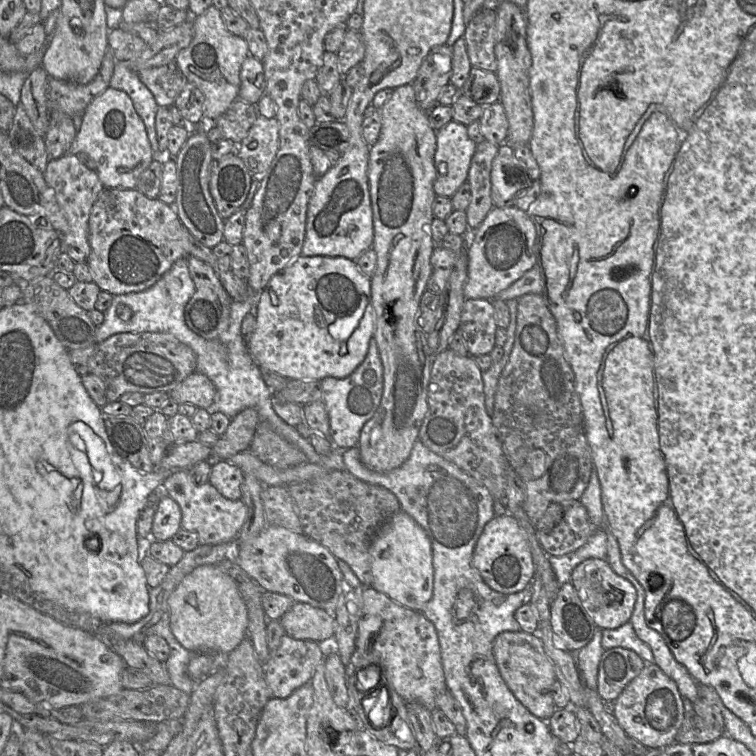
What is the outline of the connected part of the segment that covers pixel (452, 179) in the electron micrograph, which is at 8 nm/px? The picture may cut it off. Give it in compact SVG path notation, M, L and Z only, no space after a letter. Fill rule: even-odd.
M454 120L436 131L436 144L434 163L437 176L434 191L438 196L451 198L468 179L471 159L477 144L470 139L467 125ZM442 162L448 165L446 175L438 173L438 165Z

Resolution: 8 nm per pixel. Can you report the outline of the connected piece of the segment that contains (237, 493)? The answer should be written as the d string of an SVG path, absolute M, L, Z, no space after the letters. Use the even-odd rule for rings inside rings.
M226 460L214 462L209 483L227 499L241 500L243 481L243 472L238 466Z

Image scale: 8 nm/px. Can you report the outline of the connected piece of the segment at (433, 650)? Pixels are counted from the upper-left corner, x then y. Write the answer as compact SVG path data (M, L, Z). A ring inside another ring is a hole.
M372 586L363 588L362 599L363 616L359 623L356 638L356 650L360 651L361 653L366 653L367 656L379 656L379 665L369 664L359 671L356 671L356 668L347 668L346 670L346 684L348 695L351 695L348 702L348 710L358 722L358 729L361 727L361 721L358 713L356 712L356 698L363 701L364 713L366 715L366 718L369 720L369 723L371 724L369 711L367 708L368 701L366 701L365 699L368 698L372 691L384 692L380 687L384 687L384 685L380 683L381 670L385 674L387 686L394 689L405 702L418 702L425 706L428 710L433 710L436 707L435 699L437 694L447 688L442 667L440 645L435 626L430 620L425 617L422 611L414 611L403 605L400 605L386 594L374 589ZM369 666L380 667L380 672L378 673L379 683L374 688L371 688L365 692L360 692L357 687L359 672L363 671Z

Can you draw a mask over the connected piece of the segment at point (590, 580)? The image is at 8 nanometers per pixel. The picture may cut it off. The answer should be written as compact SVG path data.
M584 560L572 571L571 583L597 628L616 629L630 620L637 599L636 589L628 580L617 575L607 560Z

